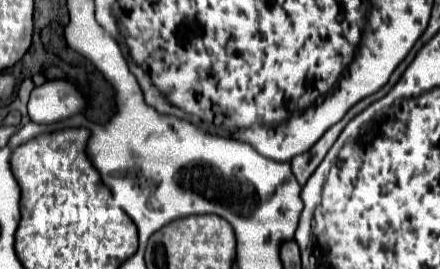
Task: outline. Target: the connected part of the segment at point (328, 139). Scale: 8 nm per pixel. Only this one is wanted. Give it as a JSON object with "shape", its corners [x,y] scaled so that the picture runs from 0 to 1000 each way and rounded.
{"shape":[[[875,323],[875,331],[866,331],[861,346],[852,346],[852,353],[839,353],[834,368],[825,368],[825,375],[816,375],[811,390],[802,390],[793,413],[789,413],[789,428],[770,450],[770,457],[761,457],[698,569],[689,569],[689,576],[675,576],[666,599],[661,599],[661,636],[666,636],[666,651],[670,651],[670,665],[680,673],[680,688],[689,695],[693,680],[698,680],[698,665],[711,651],[711,636],[720,628],[720,613],[734,599],[734,584],[743,576],[743,561],[752,554],[752,539],[761,532],[761,517],[770,509],[770,494],[780,487],[780,472],[807,435],[807,428],[816,428],[830,398],[839,398],[843,383],[852,383],[852,375],[861,375],[866,361],[875,361],[880,353],[880,338],[884,338],[884,323]]]}

